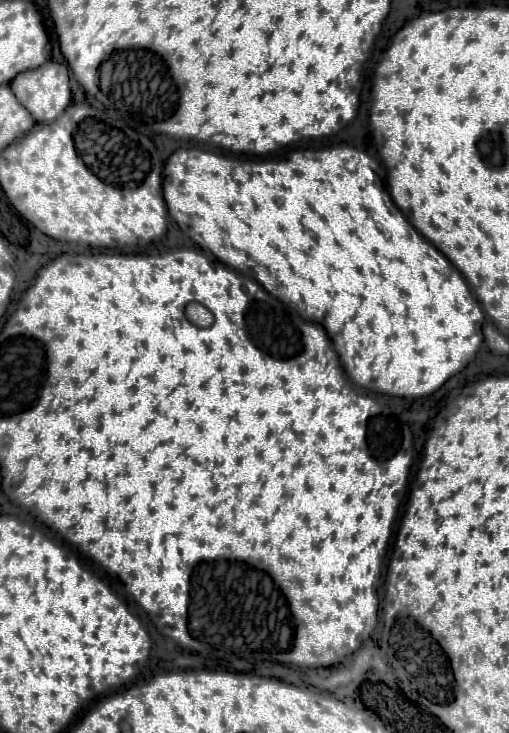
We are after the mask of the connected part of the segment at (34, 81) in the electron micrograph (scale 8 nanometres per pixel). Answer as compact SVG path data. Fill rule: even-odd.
M47 60L41 68L19 72L11 80L17 100L37 122L53 122L71 102L67 66Z

